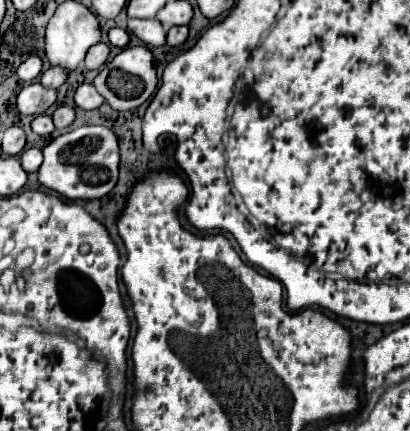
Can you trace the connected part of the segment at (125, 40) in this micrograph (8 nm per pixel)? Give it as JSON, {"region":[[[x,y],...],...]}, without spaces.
{"region":[[[111,28],[111,30],[107,32],[107,36],[109,36],[111,46],[125,48],[125,46],[129,44],[129,32],[127,32],[127,30],[123,30],[123,28]]]}

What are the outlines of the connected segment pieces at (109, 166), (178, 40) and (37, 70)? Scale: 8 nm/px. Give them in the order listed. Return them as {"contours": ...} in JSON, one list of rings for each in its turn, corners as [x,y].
{"contours":[[[[81,126],[53,138],[43,148],[39,182],[67,200],[93,200],[109,194],[119,178],[119,144],[107,126]]],[[[173,26],[167,32],[167,44],[169,46],[179,46],[187,40],[187,36],[189,36],[189,26]]],[[[29,56],[29,58],[17,68],[17,76],[19,76],[21,80],[25,80],[25,82],[31,82],[31,80],[35,80],[35,78],[41,74],[41,66],[43,66],[43,62],[41,62],[39,56]]]]}

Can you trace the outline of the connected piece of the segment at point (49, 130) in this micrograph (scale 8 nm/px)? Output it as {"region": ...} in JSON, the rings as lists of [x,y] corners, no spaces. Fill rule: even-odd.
{"region":[[[39,114],[39,116],[35,116],[35,120],[33,120],[31,128],[33,128],[33,132],[35,132],[35,134],[45,136],[45,134],[53,134],[55,124],[53,124],[53,120],[51,120],[51,116],[49,116],[49,114]]]}

